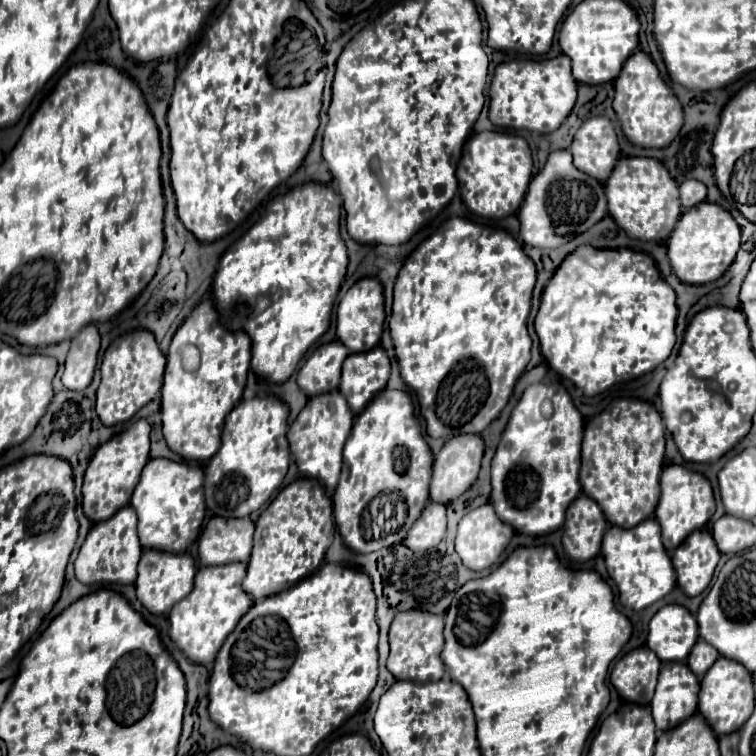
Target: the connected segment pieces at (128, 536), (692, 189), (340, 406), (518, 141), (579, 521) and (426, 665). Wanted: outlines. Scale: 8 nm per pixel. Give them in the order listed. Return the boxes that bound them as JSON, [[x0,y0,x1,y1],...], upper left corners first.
[[75,505,141,585],[679,179,707,209],[287,391,353,491],[457,131,533,219],[563,495,607,561],[387,611,445,681]]

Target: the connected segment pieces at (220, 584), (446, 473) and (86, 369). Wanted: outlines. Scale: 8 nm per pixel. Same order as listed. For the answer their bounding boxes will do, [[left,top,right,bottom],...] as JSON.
[[169,563,253,665],[429,435,483,503],[61,325,99,391]]

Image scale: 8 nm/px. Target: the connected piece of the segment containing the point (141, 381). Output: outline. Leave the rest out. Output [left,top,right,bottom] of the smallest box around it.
[97,329,165,425]

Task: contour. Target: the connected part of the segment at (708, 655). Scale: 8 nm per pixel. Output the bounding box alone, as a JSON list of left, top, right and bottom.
[687,639,719,679]

